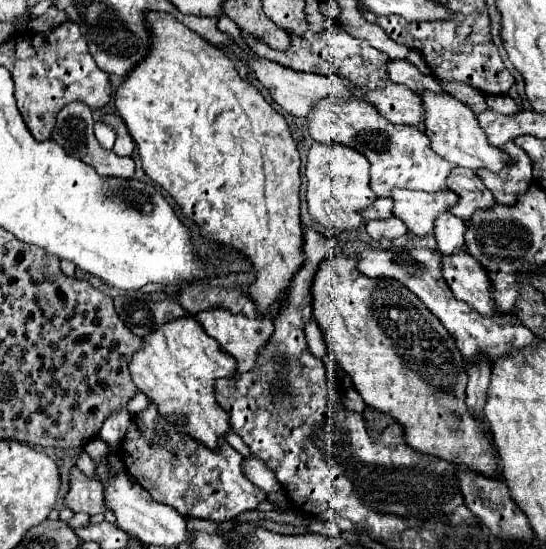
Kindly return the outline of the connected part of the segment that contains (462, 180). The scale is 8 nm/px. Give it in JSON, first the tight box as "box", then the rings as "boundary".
{"box":[447,168,495,220],"boundary":[[[453,168],[447,176],[447,188],[459,196],[459,202],[449,212],[461,220],[469,220],[471,212],[479,208],[491,208],[495,204],[491,192],[469,168]]]}

